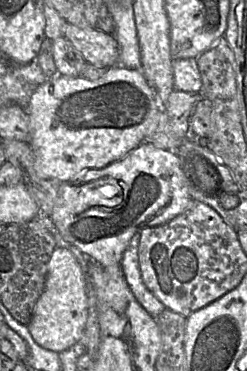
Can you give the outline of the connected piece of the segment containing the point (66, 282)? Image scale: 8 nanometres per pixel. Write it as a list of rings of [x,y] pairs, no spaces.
[[[57,246],[47,266],[45,287],[38,298],[28,329],[42,348],[60,353],[84,337],[88,317],[88,279],[83,267],[67,248]]]

